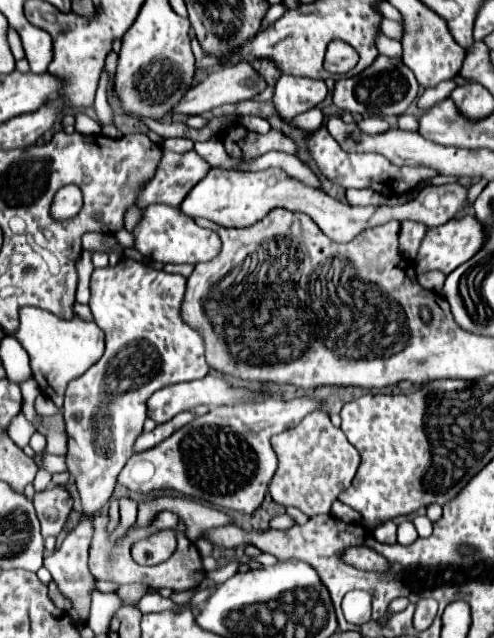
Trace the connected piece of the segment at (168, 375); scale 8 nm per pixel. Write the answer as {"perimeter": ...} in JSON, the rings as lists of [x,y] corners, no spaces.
{"perimeter":[[[121,259],[115,267],[95,269],[91,275],[89,307],[93,313],[93,321],[105,333],[105,353],[85,375],[69,383],[63,405],[63,419],[67,431],[67,467],[69,473],[75,477],[85,515],[81,517],[79,525],[65,537],[63,545],[55,549],[51,557],[45,559],[45,567],[53,575],[53,581],[59,585],[59,591],[73,601],[73,607],[85,619],[89,615],[89,593],[91,589],[95,589],[95,579],[87,567],[87,549],[93,537],[91,515],[105,503],[109,503],[117,485],[117,477],[125,467],[127,459],[133,455],[131,447],[135,439],[143,433],[143,421],[147,419],[147,399],[157,389],[181,381],[195,381],[211,371],[205,361],[205,341],[201,331],[183,321],[181,317],[185,285],[187,279],[183,275],[169,275],[133,259]]]}

